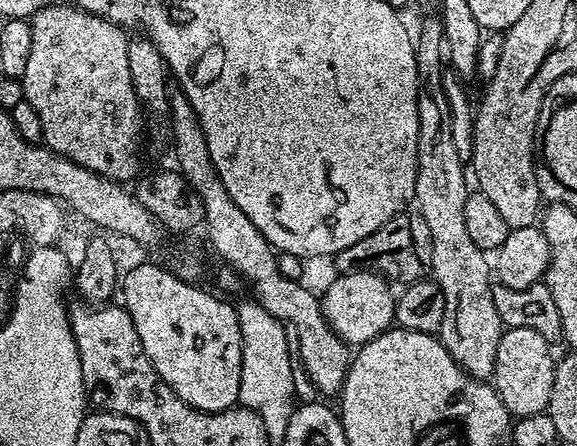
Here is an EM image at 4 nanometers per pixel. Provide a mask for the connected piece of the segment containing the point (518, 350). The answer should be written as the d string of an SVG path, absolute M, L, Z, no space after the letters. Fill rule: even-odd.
M508 327L503 330L500 345L496 349L496 365L492 376L492 386L497 391L500 401L504 401L504 405L510 410L511 416L523 419L529 415L543 414L549 408L556 362L556 355L550 351L553 351L552 345L547 339L540 337L540 333L536 333L536 329Z

